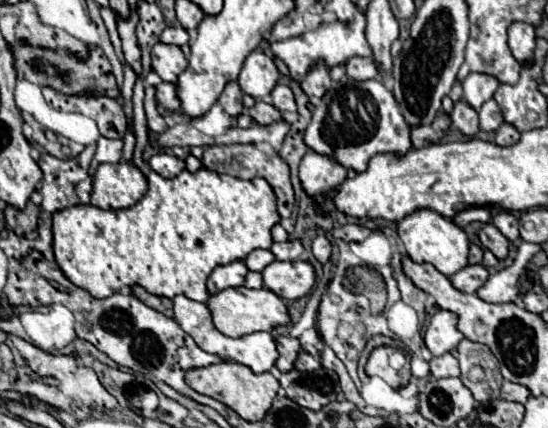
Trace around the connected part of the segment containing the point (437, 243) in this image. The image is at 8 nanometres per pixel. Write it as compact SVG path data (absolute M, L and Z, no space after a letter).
M418 209L406 215L398 223L396 231L398 231L398 237L402 239L406 255L414 263L432 263L440 273L448 277L468 265L468 237L464 229L460 229L452 219L446 219L444 215L432 209Z

